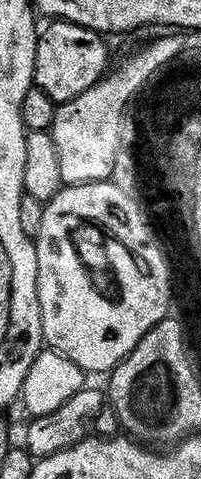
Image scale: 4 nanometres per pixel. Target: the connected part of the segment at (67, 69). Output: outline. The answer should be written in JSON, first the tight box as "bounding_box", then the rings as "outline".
{"bounding_box":[32,20,109,102],"outline":[[[52,20],[45,24],[48,25],[45,28],[43,25],[36,37],[32,79],[35,87],[54,102],[67,102],[90,90],[109,71],[105,37],[86,26],[65,20]]]}

